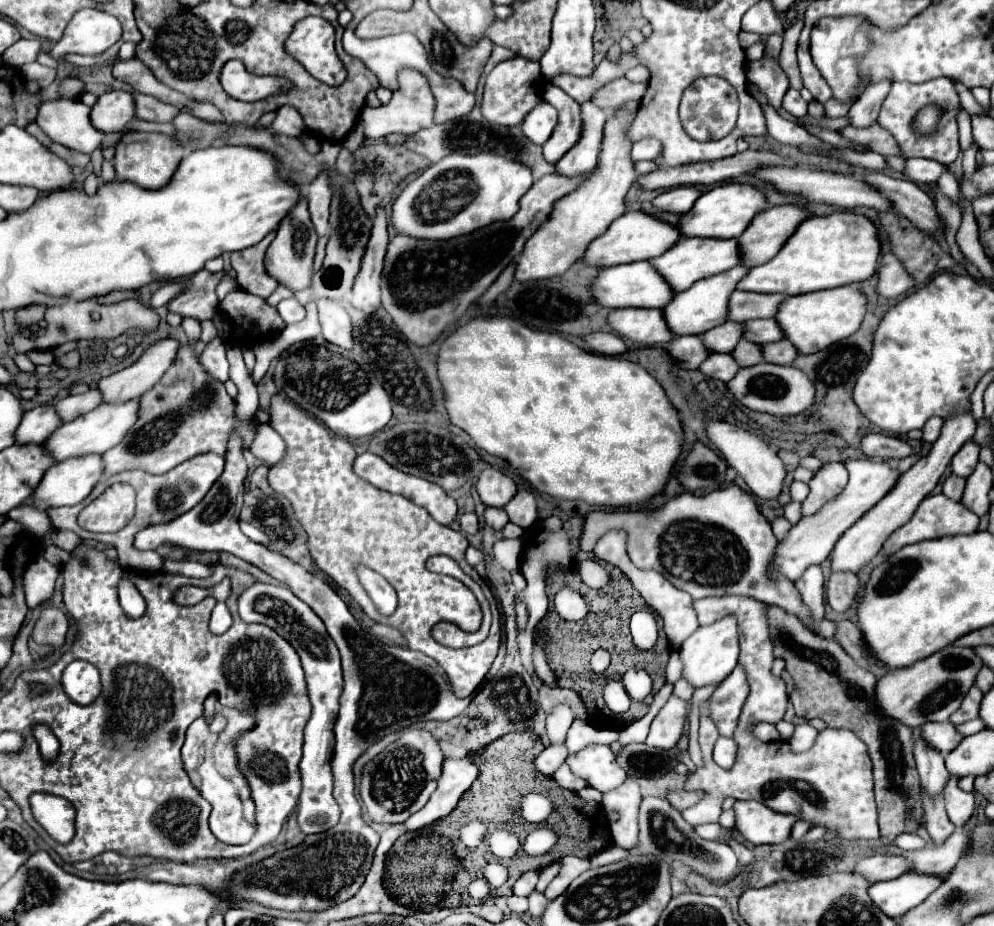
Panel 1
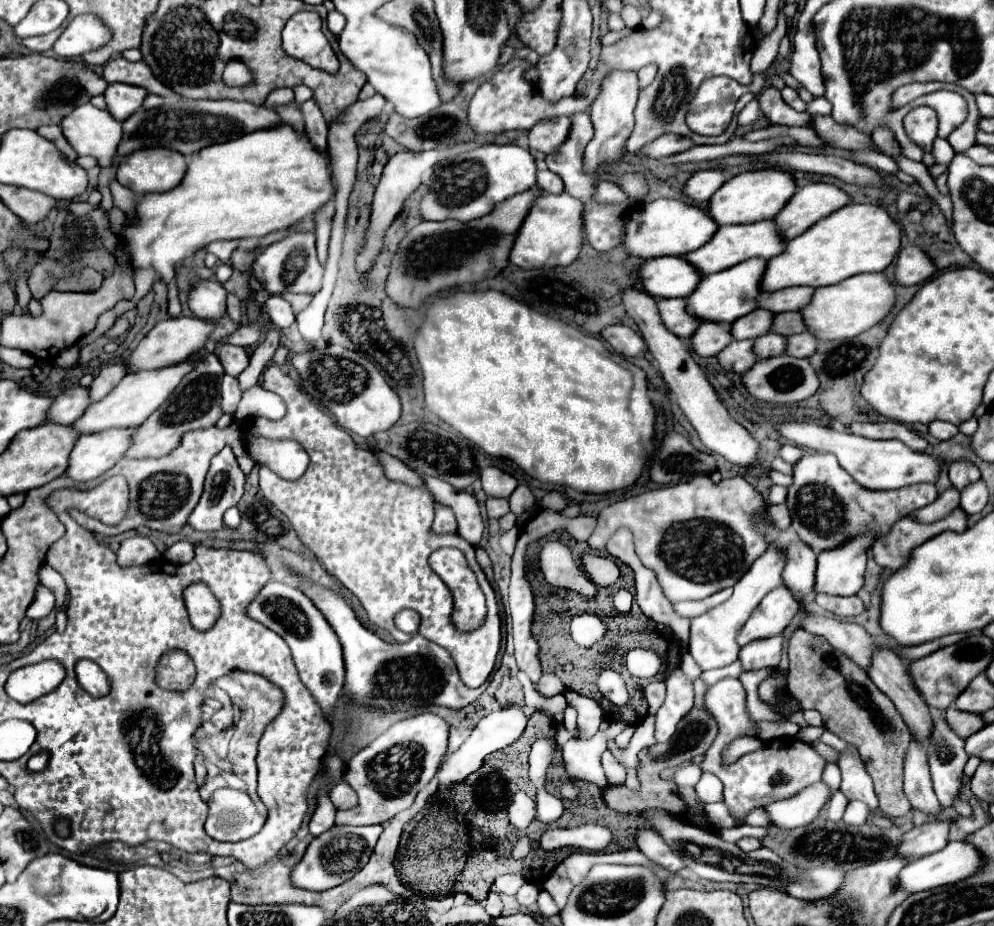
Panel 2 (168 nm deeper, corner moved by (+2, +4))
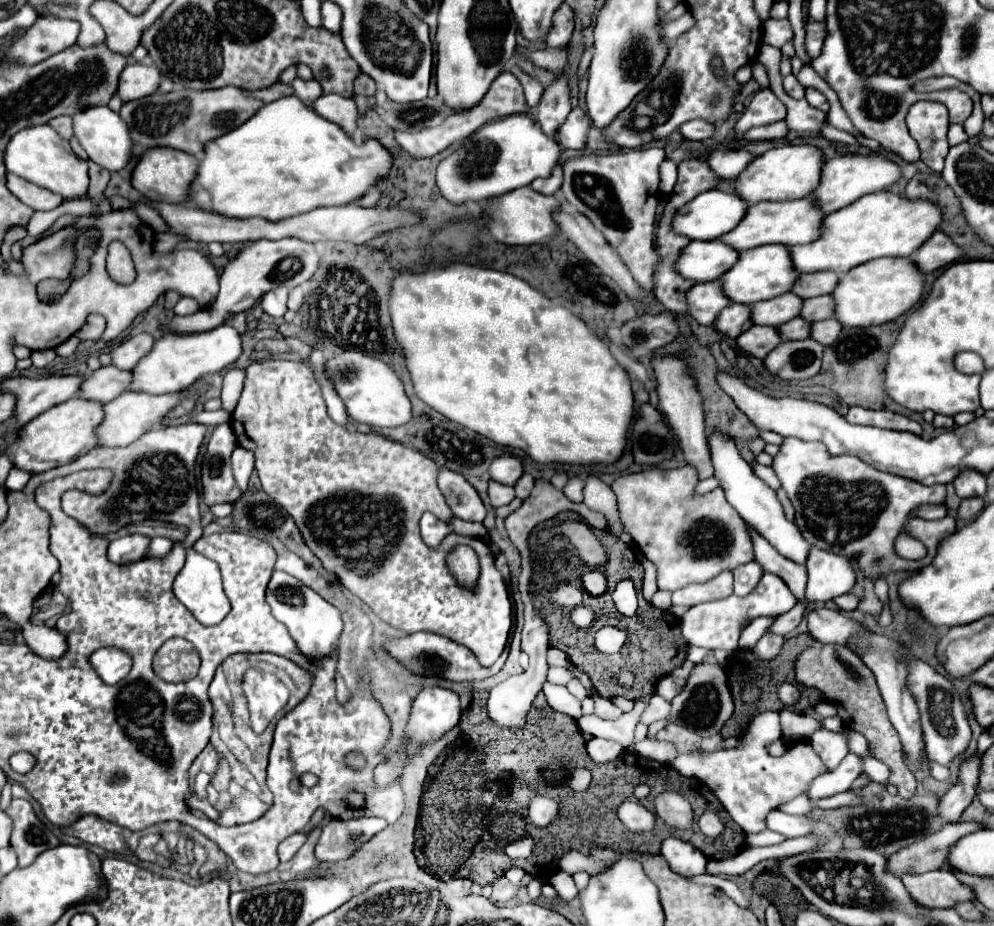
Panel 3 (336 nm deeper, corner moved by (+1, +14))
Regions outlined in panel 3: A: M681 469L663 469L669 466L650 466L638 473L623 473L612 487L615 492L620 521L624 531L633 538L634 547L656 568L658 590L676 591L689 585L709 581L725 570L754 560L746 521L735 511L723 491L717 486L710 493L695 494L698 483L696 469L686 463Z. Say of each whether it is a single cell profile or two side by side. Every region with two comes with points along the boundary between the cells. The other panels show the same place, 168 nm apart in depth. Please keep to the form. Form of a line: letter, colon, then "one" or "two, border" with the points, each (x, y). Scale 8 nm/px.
A: one

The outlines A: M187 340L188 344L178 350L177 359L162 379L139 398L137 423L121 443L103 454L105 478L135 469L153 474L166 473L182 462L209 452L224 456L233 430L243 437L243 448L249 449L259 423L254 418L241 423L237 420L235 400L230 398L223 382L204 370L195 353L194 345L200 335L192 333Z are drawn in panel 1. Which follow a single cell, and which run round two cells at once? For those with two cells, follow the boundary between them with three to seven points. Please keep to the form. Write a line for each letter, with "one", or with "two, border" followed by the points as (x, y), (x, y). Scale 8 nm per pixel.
A: one

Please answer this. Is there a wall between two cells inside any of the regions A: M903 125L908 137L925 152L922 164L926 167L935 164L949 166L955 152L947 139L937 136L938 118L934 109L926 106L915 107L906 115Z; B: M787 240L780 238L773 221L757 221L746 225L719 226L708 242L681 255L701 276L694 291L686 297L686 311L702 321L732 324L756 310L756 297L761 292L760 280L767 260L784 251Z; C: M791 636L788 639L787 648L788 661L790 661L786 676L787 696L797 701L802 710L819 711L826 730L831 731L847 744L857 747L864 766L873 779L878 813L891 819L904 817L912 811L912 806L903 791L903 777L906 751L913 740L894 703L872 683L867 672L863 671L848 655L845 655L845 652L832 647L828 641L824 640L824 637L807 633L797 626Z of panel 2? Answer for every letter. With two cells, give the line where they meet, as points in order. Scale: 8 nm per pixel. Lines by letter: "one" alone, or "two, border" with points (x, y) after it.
A: two, border (937, 136), (933, 140), (930, 150), (935, 163)
B: two, border (766, 260), (761, 257), (746, 258), (742, 262), (706, 274), (701, 278)
C: one

